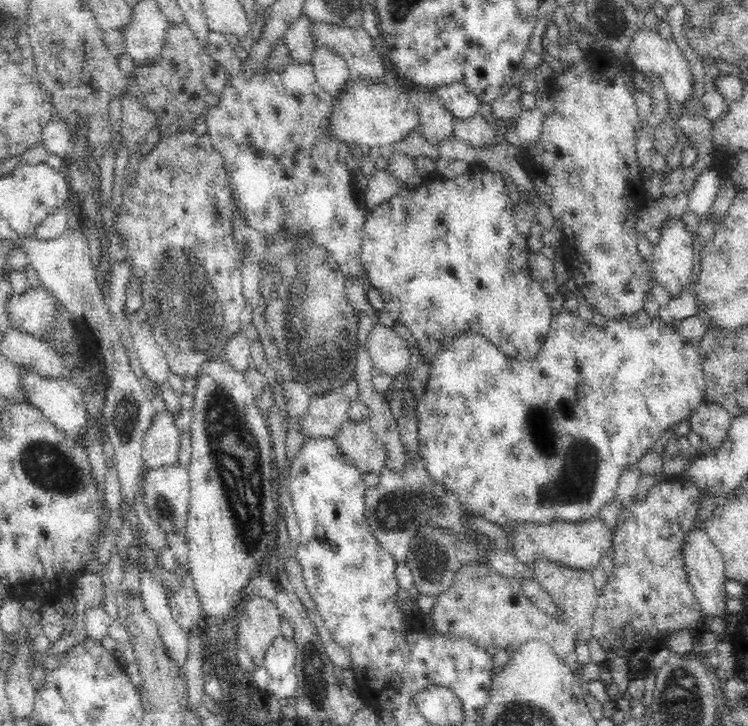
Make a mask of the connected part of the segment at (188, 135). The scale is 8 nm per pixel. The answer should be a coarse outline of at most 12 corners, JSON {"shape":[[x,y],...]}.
{"shape":[[208,134],[160,138],[115,230],[170,372],[245,307],[238,211]]}

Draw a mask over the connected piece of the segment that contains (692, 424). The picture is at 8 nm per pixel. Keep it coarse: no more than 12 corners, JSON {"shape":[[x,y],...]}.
{"shape":[[702,403],[685,423],[708,451],[728,436],[730,412]]}

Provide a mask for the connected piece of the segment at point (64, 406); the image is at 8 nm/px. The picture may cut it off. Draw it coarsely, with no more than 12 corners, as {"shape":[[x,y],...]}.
{"shape":[[20,369],[27,402],[70,438],[86,436],[84,393]]}

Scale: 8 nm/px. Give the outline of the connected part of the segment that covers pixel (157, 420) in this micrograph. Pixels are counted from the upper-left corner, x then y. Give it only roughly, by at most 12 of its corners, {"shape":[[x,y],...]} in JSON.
{"shape":[[157,413],[143,440],[145,466],[178,464],[173,413]]}

